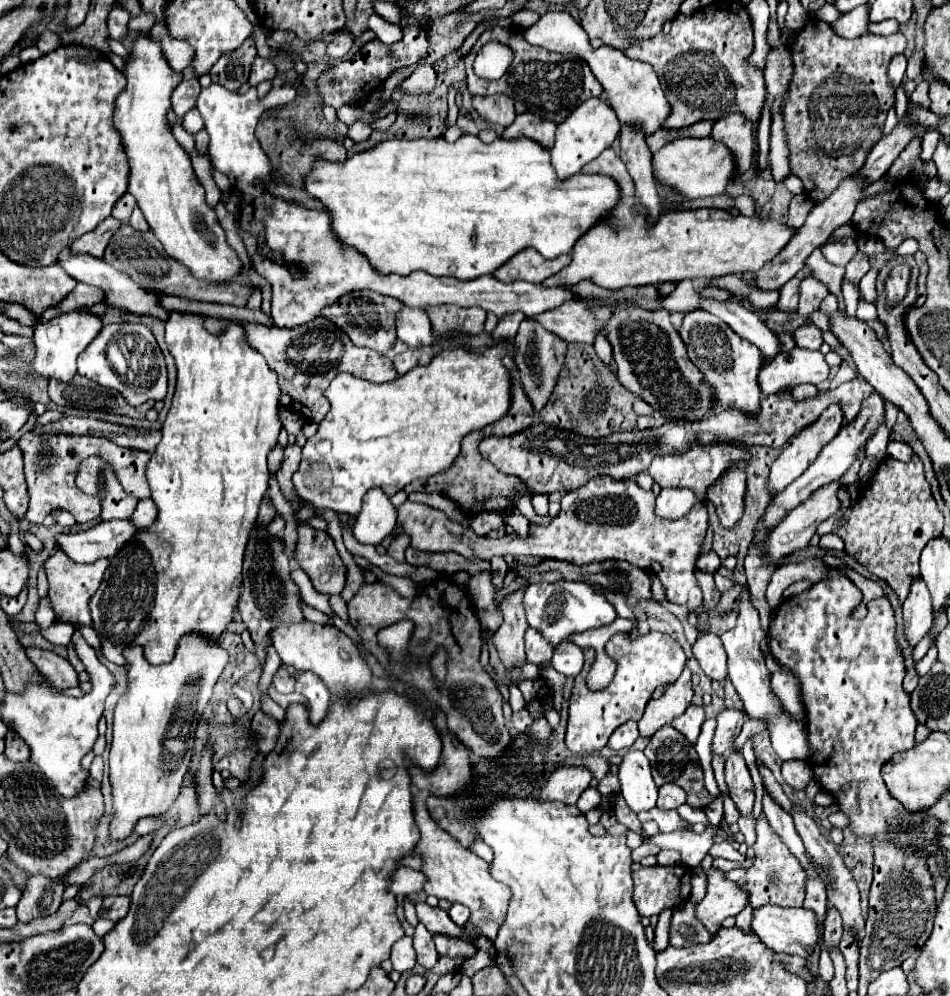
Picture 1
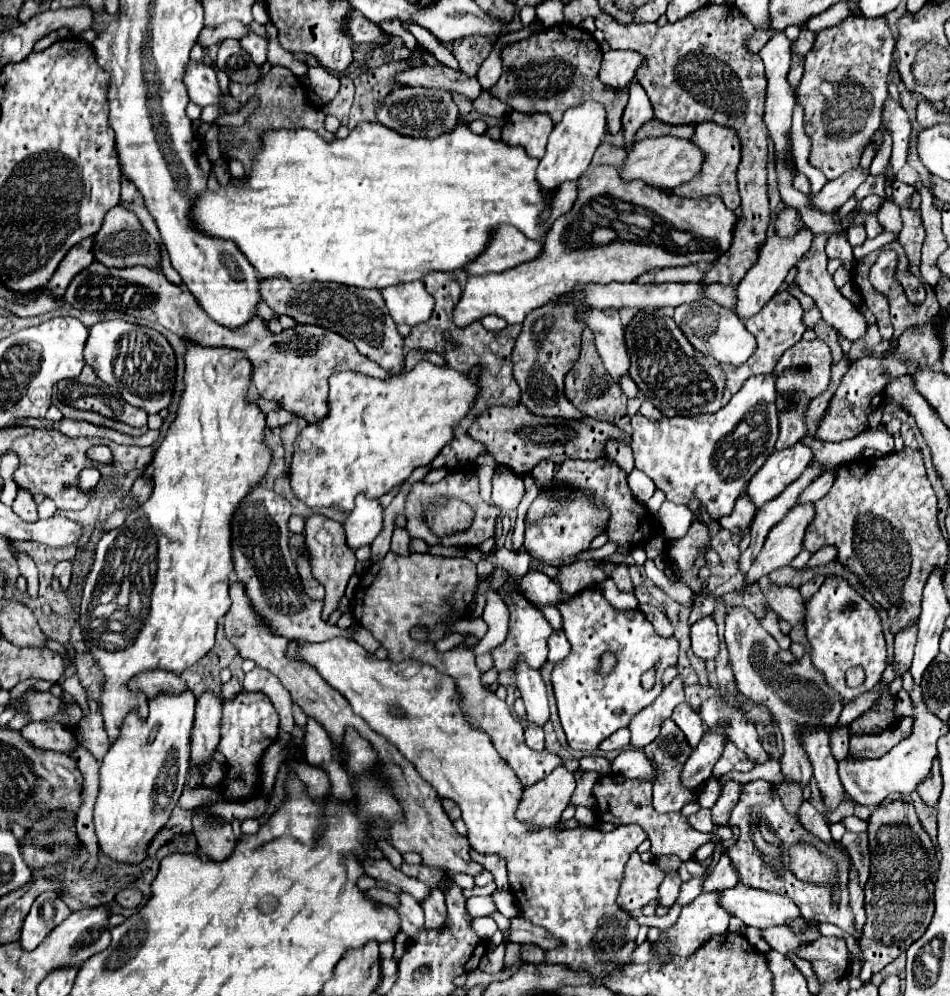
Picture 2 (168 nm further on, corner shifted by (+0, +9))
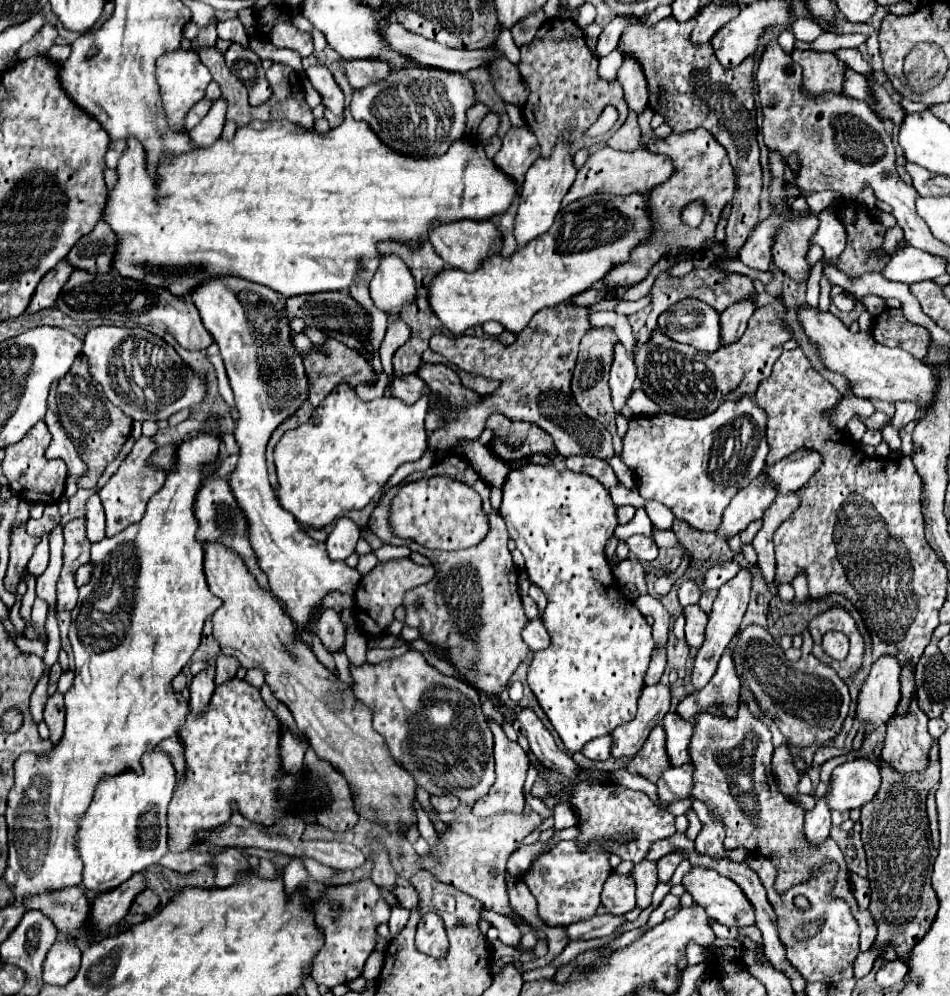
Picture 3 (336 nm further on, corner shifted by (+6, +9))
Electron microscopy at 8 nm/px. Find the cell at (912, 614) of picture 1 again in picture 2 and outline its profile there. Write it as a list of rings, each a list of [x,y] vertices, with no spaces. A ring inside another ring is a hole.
[[[911,622],[895,634],[895,664],[899,666],[897,676],[903,676],[909,670],[915,644],[917,644],[917,622]]]

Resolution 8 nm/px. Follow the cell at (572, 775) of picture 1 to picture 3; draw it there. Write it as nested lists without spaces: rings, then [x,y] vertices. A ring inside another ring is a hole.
[[[467,810],[447,824],[447,832],[439,834],[439,844],[431,846],[425,856],[419,856],[419,864],[423,870],[431,872],[435,880],[455,886],[469,896],[475,896],[487,908],[501,916],[513,918],[517,914],[509,906],[505,862],[507,856],[511,856],[511,852],[515,852],[515,848],[521,844],[521,840],[541,824],[541,820],[543,818],[537,812],[521,816],[511,816],[507,812],[503,816],[491,816],[491,820],[479,820]],[[491,870],[495,870],[497,874],[493,876]]]

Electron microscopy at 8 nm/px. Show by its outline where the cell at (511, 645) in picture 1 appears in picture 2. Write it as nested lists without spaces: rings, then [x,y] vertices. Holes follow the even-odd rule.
[[[523,658],[515,662],[513,672],[517,676],[517,688],[525,702],[529,720],[543,726],[549,720],[549,702],[547,702],[547,690],[541,672],[531,668]]]

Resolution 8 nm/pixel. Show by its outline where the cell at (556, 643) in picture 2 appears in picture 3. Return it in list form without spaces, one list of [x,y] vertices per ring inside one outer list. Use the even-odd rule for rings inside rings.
[[[533,618],[533,620],[529,620],[529,622],[525,624],[521,636],[523,636],[525,644],[529,646],[529,650],[533,650],[533,652],[537,652],[537,650],[541,650],[543,646],[549,644],[547,630],[543,628],[543,622],[537,620],[537,618]]]

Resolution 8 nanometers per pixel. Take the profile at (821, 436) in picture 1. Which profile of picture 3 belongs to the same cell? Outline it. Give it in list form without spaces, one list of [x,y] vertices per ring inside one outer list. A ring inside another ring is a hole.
[[[759,476],[759,480],[753,480],[747,488],[739,490],[731,504],[723,512],[723,522],[717,528],[717,536],[729,540],[731,536],[745,530],[753,520],[761,518],[767,506],[775,500],[777,492],[775,488],[765,484],[765,476]]]

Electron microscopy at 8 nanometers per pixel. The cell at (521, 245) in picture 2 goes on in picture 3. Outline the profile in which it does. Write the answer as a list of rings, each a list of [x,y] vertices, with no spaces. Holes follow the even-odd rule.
[[[457,220],[451,224],[439,224],[433,226],[429,232],[429,242],[433,244],[435,252],[439,252],[439,256],[443,258],[443,262],[451,268],[459,268],[465,272],[473,272],[487,256],[501,250],[503,240],[499,240],[499,230],[497,224],[487,220],[487,222],[475,222],[475,220]]]

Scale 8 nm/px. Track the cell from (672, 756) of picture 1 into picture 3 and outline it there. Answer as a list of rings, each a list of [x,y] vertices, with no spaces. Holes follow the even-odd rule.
[[[655,726],[651,730],[651,734],[647,736],[643,748],[627,764],[627,770],[641,770],[641,774],[649,782],[655,782],[669,768],[669,760],[667,760],[667,752],[663,748],[663,740],[665,740],[663,728]]]

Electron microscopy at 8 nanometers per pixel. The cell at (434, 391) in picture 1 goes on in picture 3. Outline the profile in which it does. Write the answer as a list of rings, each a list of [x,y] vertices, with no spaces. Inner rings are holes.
[[[339,388],[339,392],[333,392],[331,396],[327,396],[311,414],[311,418],[299,426],[297,430],[289,430],[275,446],[275,466],[277,466],[277,480],[279,480],[279,486],[277,486],[277,498],[279,498],[279,504],[291,512],[295,516],[295,520],[301,524],[301,528],[315,528],[315,530],[321,530],[323,526],[335,522],[337,518],[341,518],[345,512],[349,510],[361,510],[369,504],[369,500],[385,486],[385,482],[395,474],[395,470],[405,464],[405,462],[415,462],[421,458],[421,454],[425,452],[427,448],[427,430],[425,430],[425,416],[427,416],[427,398],[421,398],[417,400],[413,406],[407,406],[403,404],[401,400],[395,400],[395,398],[377,398],[377,400],[371,400],[371,402],[361,402],[355,394],[353,388]]]

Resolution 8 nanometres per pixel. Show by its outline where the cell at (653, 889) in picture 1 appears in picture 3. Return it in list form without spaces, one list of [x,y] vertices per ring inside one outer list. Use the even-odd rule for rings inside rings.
[[[611,872],[607,878],[603,892],[601,892],[601,904],[609,914],[627,914],[635,908],[635,882],[631,876],[623,876],[617,872]]]

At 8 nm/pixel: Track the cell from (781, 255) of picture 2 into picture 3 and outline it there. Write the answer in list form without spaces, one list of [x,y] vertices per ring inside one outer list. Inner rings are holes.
[[[747,300],[747,302],[731,304],[731,308],[727,308],[727,312],[723,312],[719,316],[723,346],[729,346],[743,336],[743,332],[747,328],[747,320],[753,316],[753,312],[755,312],[755,304],[751,304]]]

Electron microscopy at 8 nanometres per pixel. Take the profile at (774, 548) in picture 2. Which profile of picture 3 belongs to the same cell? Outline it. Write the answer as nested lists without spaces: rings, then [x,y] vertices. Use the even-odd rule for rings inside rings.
[[[739,570],[735,578],[731,578],[717,594],[715,598],[715,604],[713,604],[713,610],[709,614],[709,624],[707,624],[707,630],[705,630],[705,642],[703,646],[699,648],[697,656],[695,656],[695,666],[693,666],[693,672],[691,672],[691,684],[695,690],[701,690],[709,680],[711,676],[715,674],[717,670],[717,664],[719,664],[719,658],[723,654],[723,650],[729,646],[729,642],[735,638],[735,634],[739,632],[741,628],[741,620],[743,620],[743,612],[747,610],[747,600],[749,600],[749,590],[751,590],[751,574],[747,570]]]

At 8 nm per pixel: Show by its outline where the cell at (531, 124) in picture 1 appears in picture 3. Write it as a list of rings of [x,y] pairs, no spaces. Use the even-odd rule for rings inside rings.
[[[511,128],[503,138],[503,146],[493,158],[495,166],[507,174],[517,186],[523,184],[525,172],[539,158],[539,144],[529,128]]]

